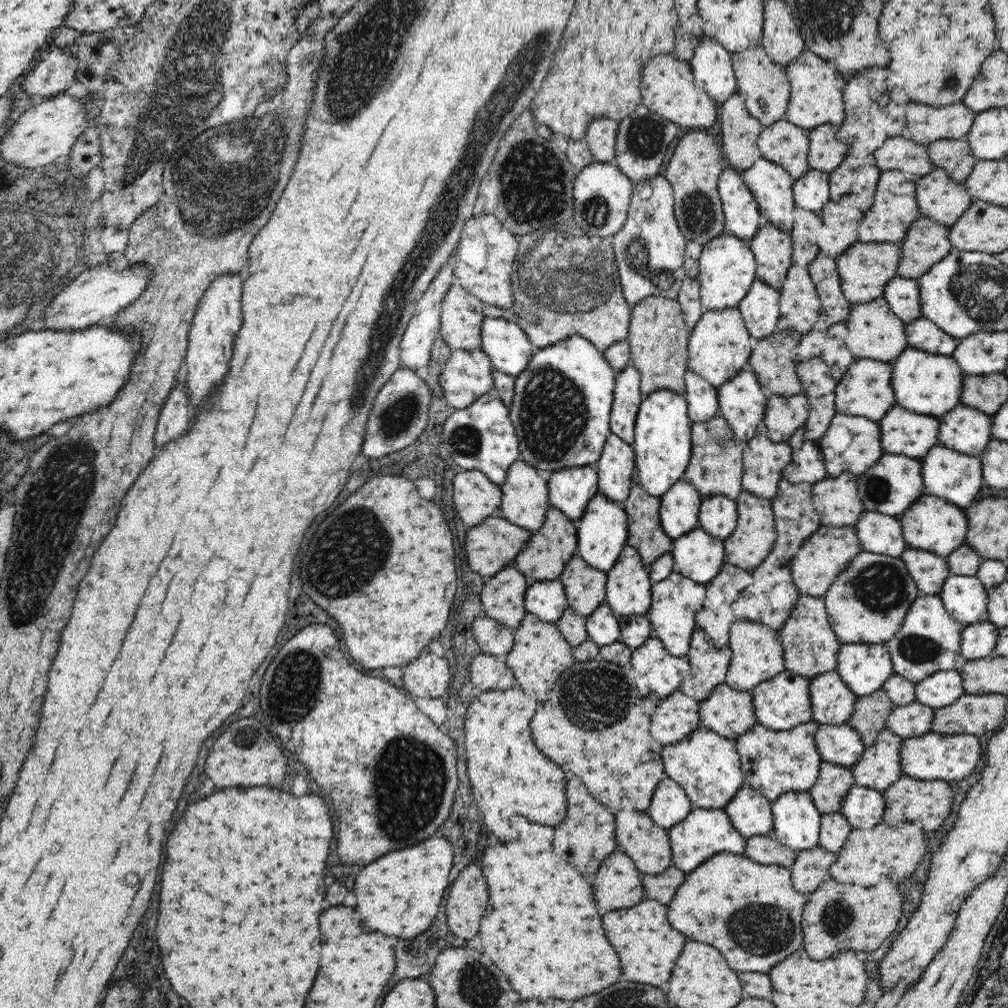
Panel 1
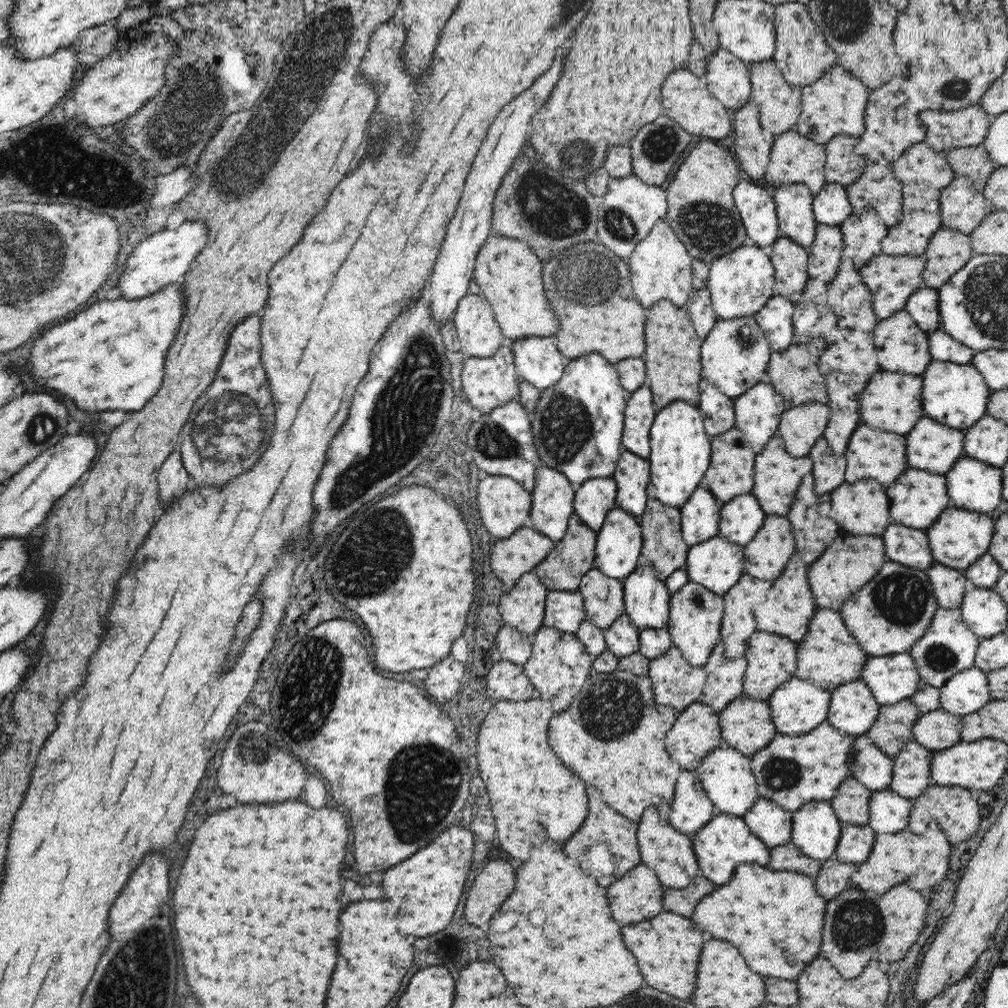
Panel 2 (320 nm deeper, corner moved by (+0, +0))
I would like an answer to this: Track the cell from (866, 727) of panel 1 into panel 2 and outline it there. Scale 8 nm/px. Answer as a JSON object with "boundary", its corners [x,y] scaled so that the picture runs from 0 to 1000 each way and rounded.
{"boundary":[[[904,694],[873,701],[871,712],[859,729],[877,748],[887,752],[899,737],[907,735],[905,723],[915,708]]]}

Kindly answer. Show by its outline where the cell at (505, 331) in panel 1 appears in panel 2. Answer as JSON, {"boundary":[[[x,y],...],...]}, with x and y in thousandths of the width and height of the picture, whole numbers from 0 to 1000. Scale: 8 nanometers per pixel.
{"boundary":[[[524,334],[503,339],[511,353],[512,369],[516,375],[537,388],[551,384],[560,371],[560,366],[567,356],[560,353],[549,334]]]}

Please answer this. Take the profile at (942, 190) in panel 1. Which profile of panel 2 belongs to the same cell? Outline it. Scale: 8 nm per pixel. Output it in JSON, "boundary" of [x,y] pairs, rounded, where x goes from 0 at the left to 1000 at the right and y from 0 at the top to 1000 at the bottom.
{"boundary":[[[948,175],[944,183],[934,189],[932,199],[936,226],[948,227],[957,233],[980,218],[987,207],[958,175]]]}

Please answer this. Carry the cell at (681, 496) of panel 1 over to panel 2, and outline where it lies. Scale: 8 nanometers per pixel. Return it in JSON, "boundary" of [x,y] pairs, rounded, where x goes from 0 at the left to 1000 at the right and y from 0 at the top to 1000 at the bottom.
{"boundary":[[[696,481],[676,502],[676,523],[681,540],[688,542],[713,530],[716,500]]]}

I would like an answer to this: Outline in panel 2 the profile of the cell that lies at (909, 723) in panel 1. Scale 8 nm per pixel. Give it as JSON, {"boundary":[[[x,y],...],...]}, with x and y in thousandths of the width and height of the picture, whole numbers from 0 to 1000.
{"boundary":[[[933,702],[920,706],[908,716],[905,723],[906,732],[924,745],[934,745],[953,734],[955,714],[952,710],[938,706]]]}

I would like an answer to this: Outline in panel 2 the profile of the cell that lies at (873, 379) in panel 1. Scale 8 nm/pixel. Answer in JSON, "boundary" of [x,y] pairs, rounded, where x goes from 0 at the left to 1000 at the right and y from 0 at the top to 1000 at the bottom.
{"boundary":[[[871,368],[865,372],[852,394],[855,421],[873,428],[901,431],[915,415],[915,373]]]}

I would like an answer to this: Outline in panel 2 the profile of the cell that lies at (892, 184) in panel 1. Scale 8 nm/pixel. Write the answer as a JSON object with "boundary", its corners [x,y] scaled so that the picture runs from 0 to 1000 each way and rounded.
{"boundary":[[[908,182],[897,183],[896,190],[895,218],[891,224],[880,228],[880,233],[873,241],[873,250],[881,254],[917,254],[925,234],[936,226],[935,206],[932,199],[934,190],[914,188]]]}

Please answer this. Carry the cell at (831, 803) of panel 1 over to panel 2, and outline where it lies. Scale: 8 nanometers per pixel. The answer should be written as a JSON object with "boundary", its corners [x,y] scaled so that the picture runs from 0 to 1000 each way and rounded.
{"boundary":[[[843,770],[833,779],[823,797],[835,817],[861,819],[865,787],[860,780]]]}

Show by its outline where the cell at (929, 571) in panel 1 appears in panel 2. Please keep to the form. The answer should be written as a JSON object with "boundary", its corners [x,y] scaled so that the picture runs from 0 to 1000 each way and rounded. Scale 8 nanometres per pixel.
{"boundary":[[[927,559],[919,565],[926,581],[926,588],[933,602],[952,604],[961,578],[956,567]]]}

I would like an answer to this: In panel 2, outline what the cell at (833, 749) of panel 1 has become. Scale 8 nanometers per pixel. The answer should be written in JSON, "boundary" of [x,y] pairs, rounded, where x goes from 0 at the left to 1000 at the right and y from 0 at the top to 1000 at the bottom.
{"boundary":[[[860,729],[848,732],[844,770],[864,785],[881,784],[887,767],[887,752],[865,738]]]}

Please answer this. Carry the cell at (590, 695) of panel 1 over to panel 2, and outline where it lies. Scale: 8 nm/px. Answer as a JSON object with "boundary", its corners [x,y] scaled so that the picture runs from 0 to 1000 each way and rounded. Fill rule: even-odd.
{"boundary":[[[615,663],[606,668],[587,665],[567,702],[548,712],[548,718],[544,720],[544,736],[554,752],[583,780],[591,780],[609,804],[627,814],[634,814],[637,809],[643,812],[641,802],[649,798],[655,806],[653,813],[665,817],[665,798],[678,764],[665,752],[659,740],[667,716],[669,704],[651,698],[645,673]],[[585,718],[595,718],[593,722],[597,722],[599,728],[589,726]]]}

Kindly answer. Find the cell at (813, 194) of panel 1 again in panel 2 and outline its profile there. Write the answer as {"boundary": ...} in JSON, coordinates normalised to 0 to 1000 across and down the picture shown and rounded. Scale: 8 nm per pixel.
{"boundary":[[[820,182],[807,196],[808,213],[813,222],[833,226],[837,218],[845,214],[848,209],[839,191],[839,187],[833,183]]]}

